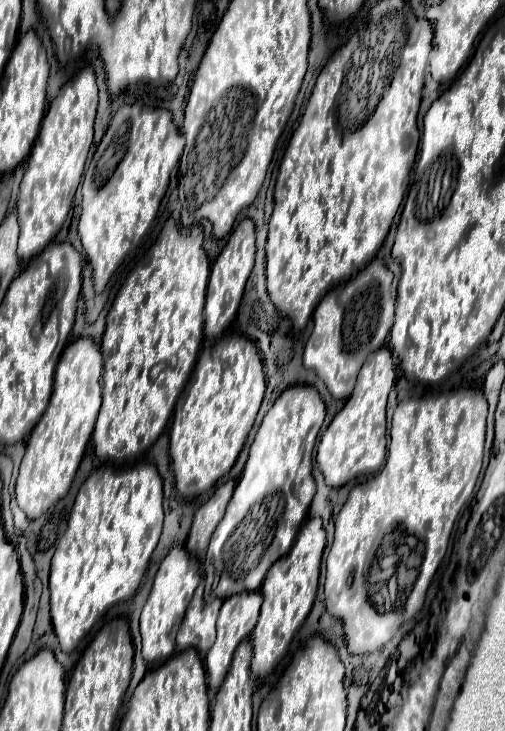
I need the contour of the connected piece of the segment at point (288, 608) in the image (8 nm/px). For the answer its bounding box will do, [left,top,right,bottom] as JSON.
[251,519,325,677]

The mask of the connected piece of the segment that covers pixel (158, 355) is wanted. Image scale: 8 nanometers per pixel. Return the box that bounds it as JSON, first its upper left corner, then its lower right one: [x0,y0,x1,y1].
[93,227,211,459]

